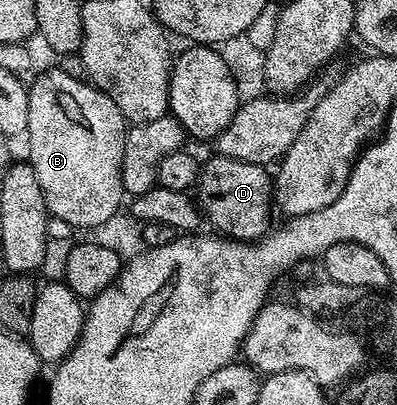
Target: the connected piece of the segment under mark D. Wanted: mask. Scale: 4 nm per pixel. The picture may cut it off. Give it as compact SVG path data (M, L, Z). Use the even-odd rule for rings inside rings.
M220 155L202 164L201 174L197 176L195 200L204 220L214 225L218 234L234 241L256 243L270 232L269 205L274 204L273 181L271 173L264 165L247 163Z

